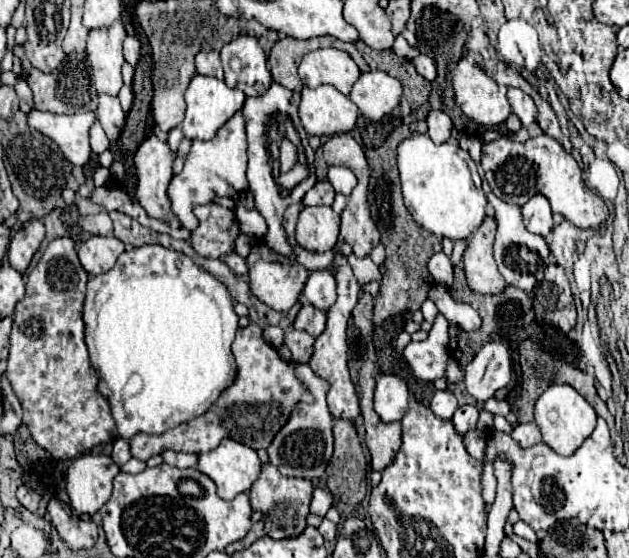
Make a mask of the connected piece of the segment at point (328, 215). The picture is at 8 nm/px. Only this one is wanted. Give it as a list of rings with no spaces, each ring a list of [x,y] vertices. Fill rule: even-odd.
[[[327,205],[305,207],[299,213],[295,237],[299,245],[315,253],[331,251],[339,237],[339,215]]]

